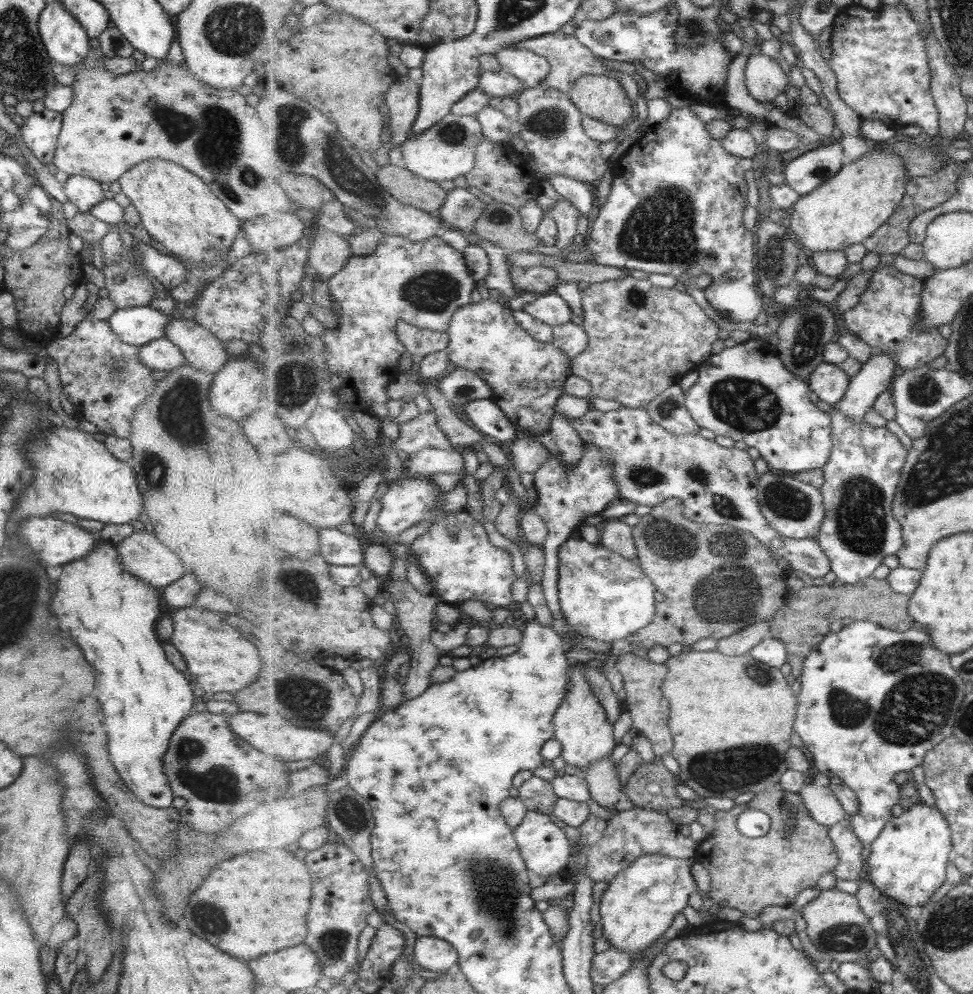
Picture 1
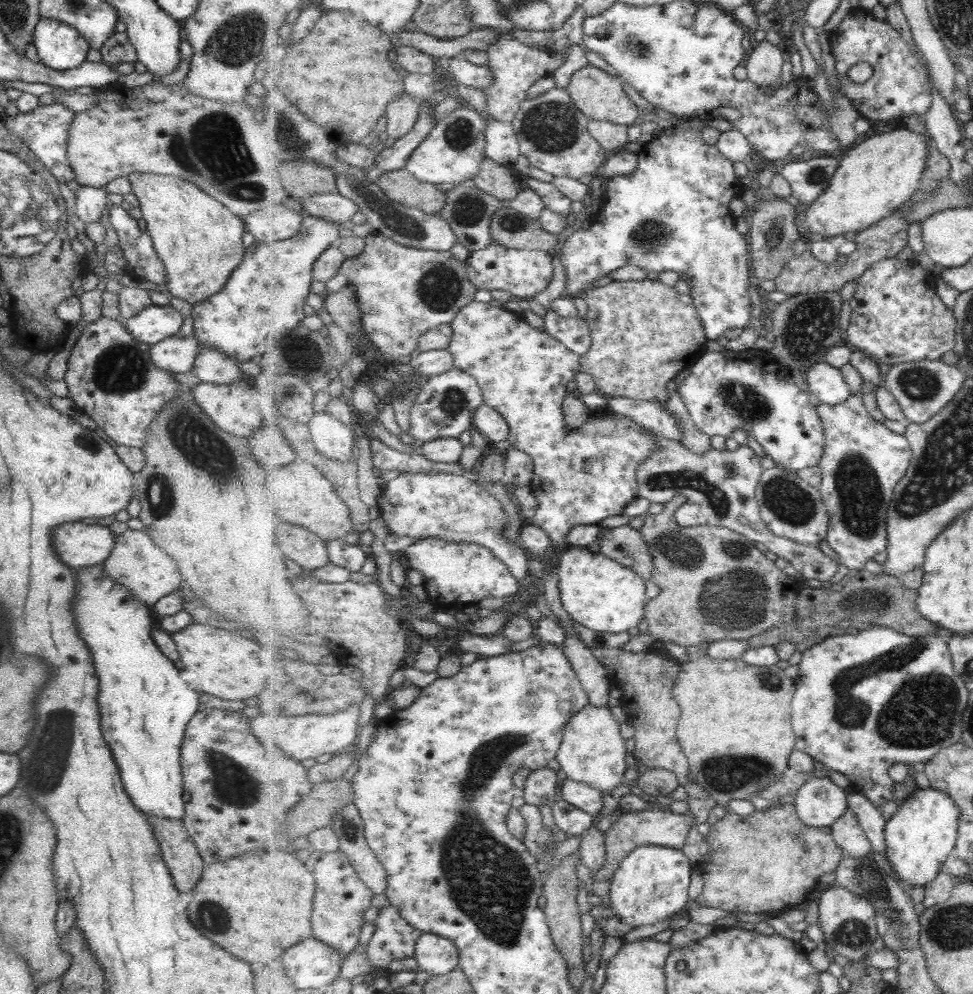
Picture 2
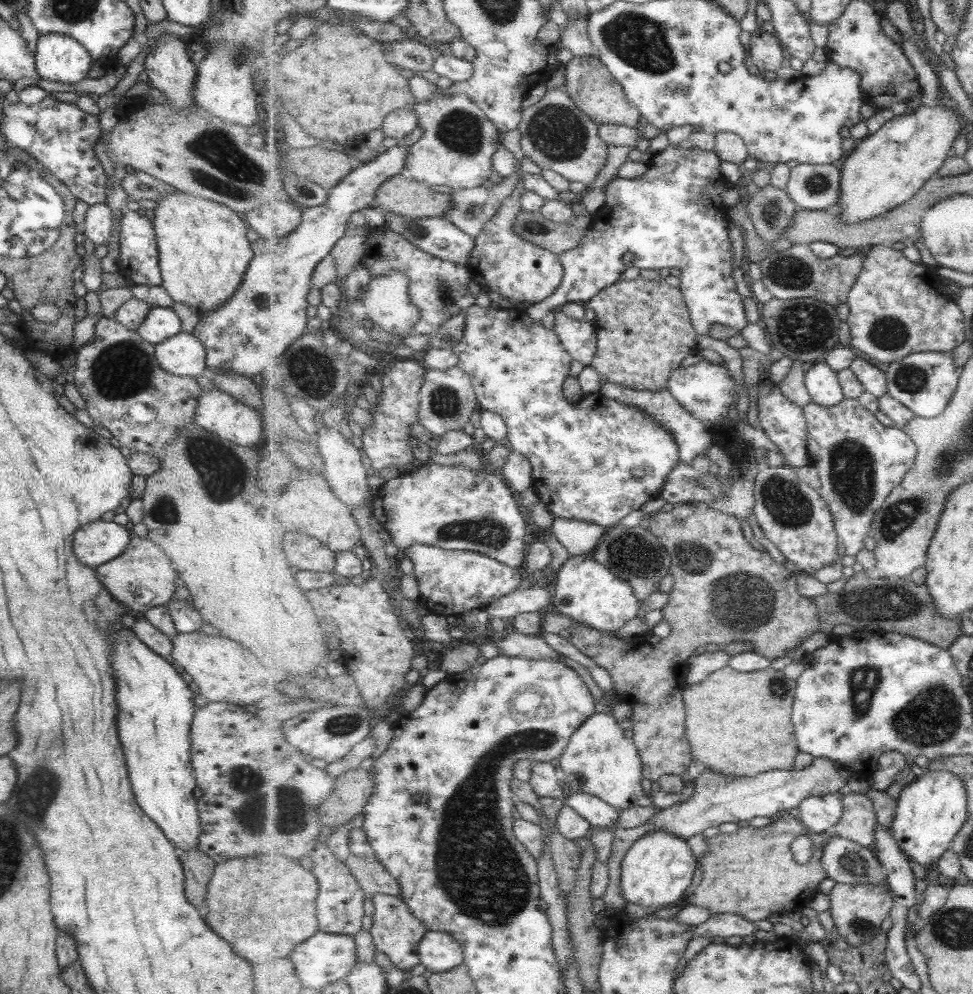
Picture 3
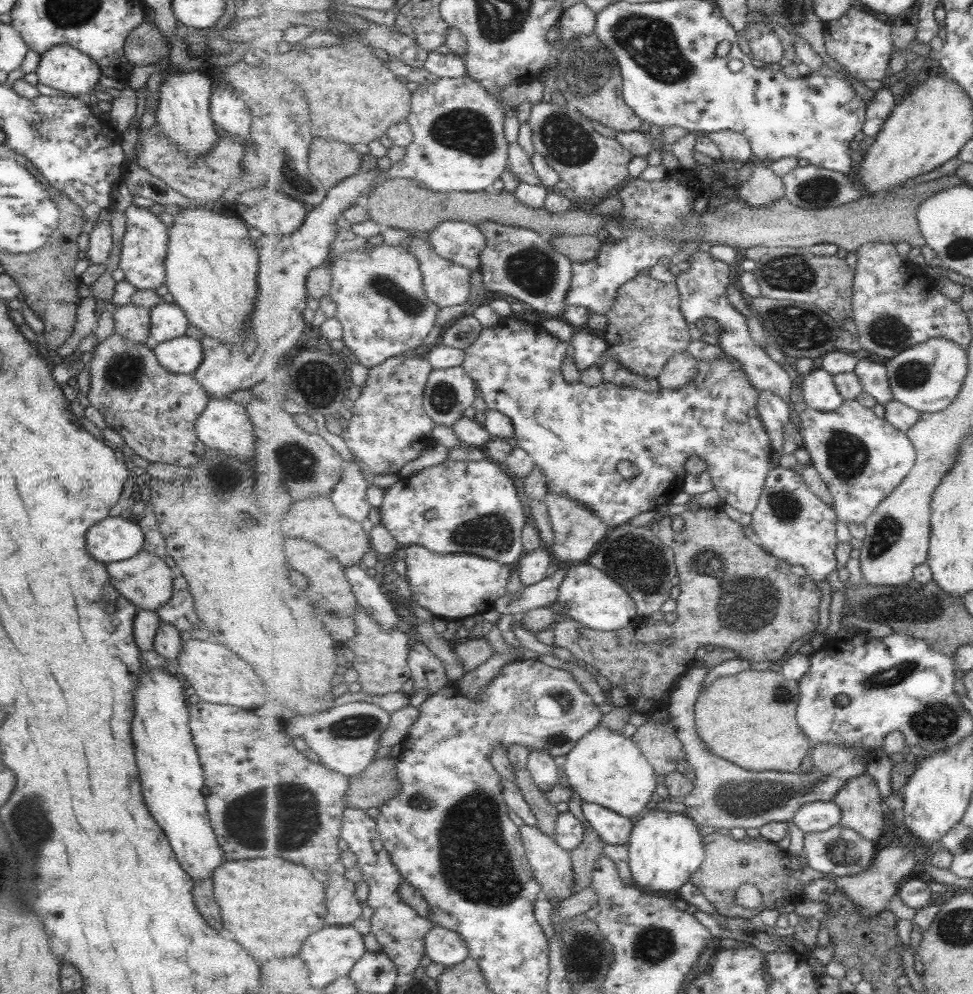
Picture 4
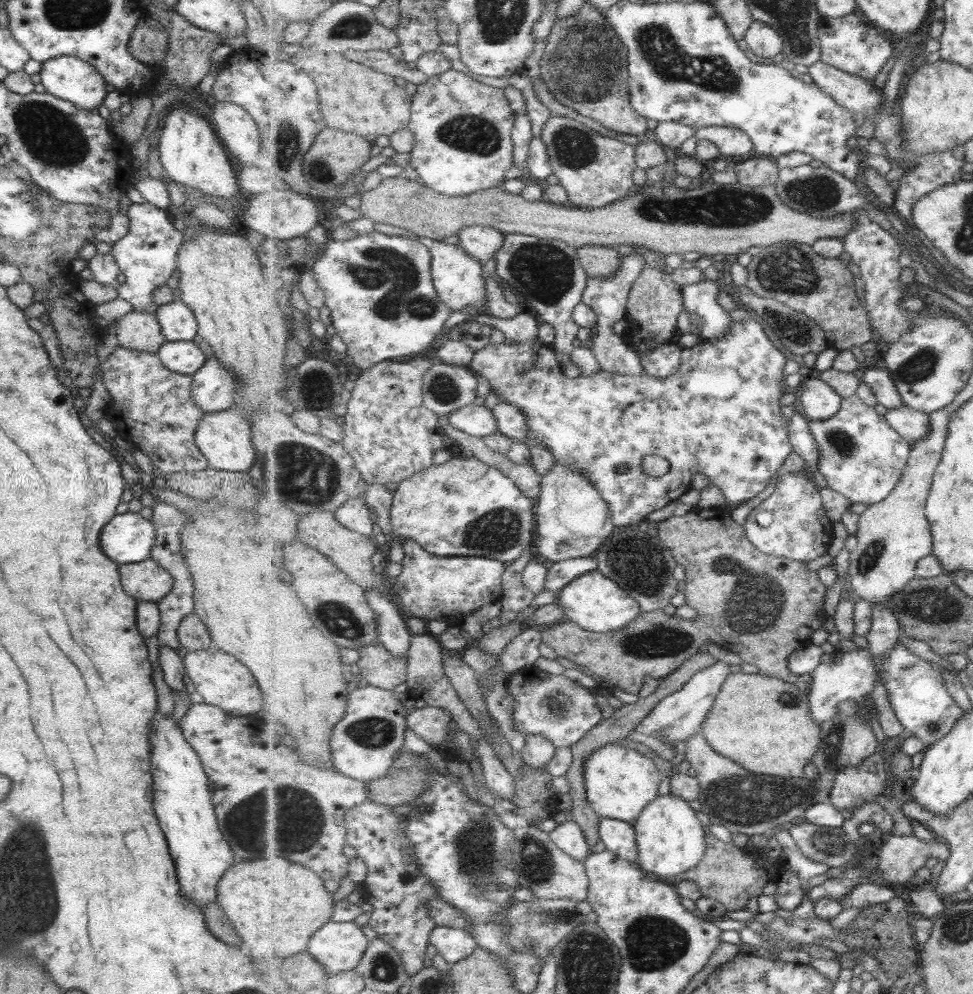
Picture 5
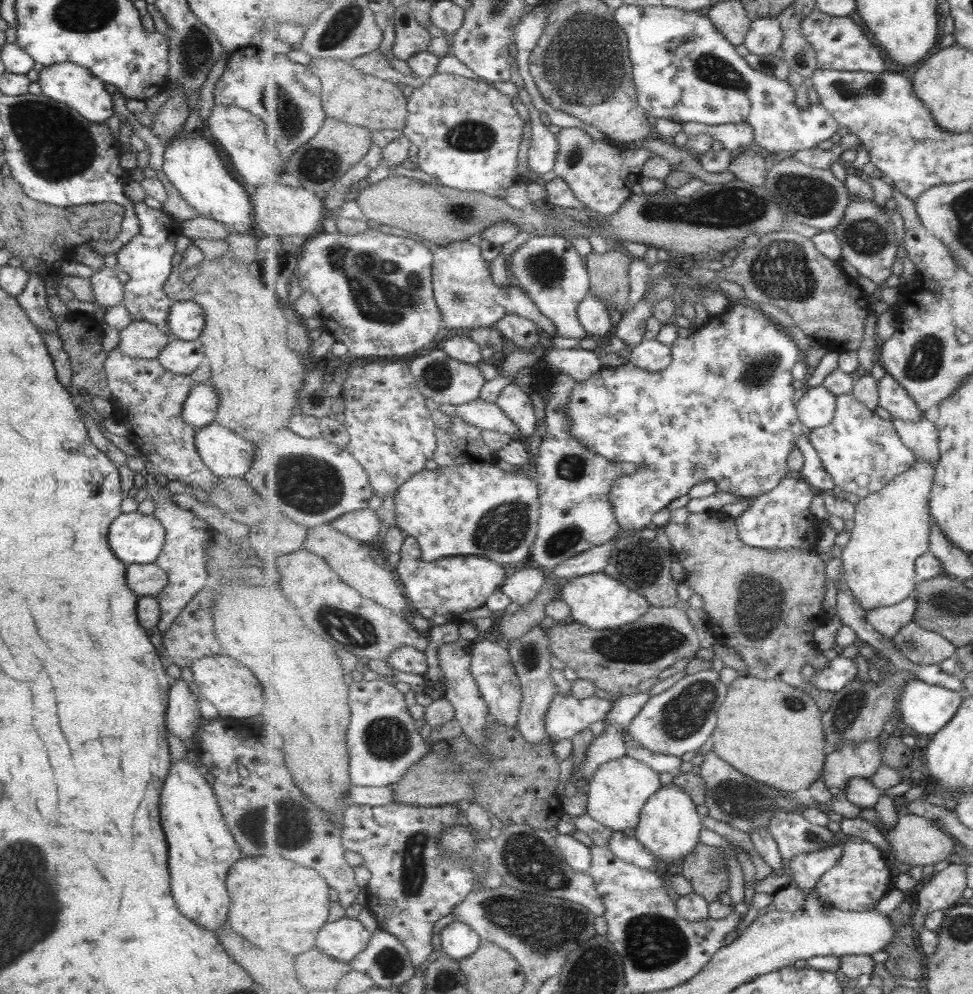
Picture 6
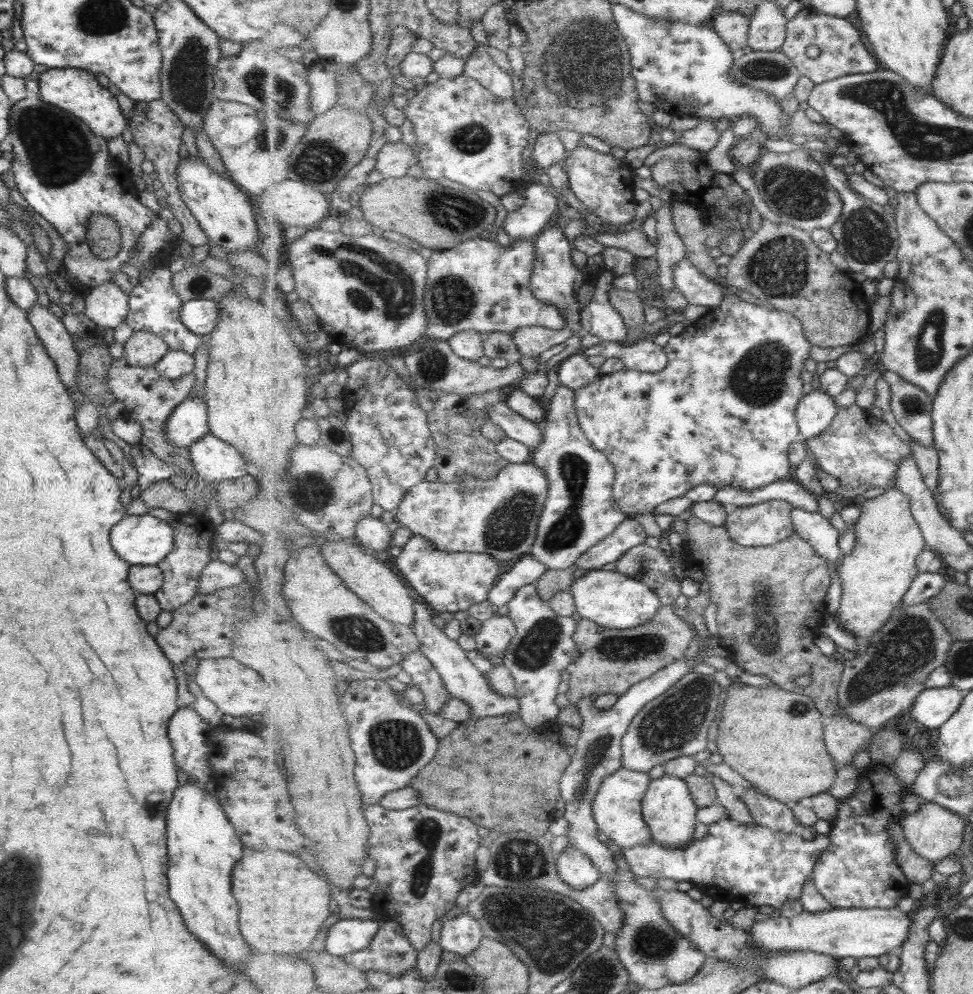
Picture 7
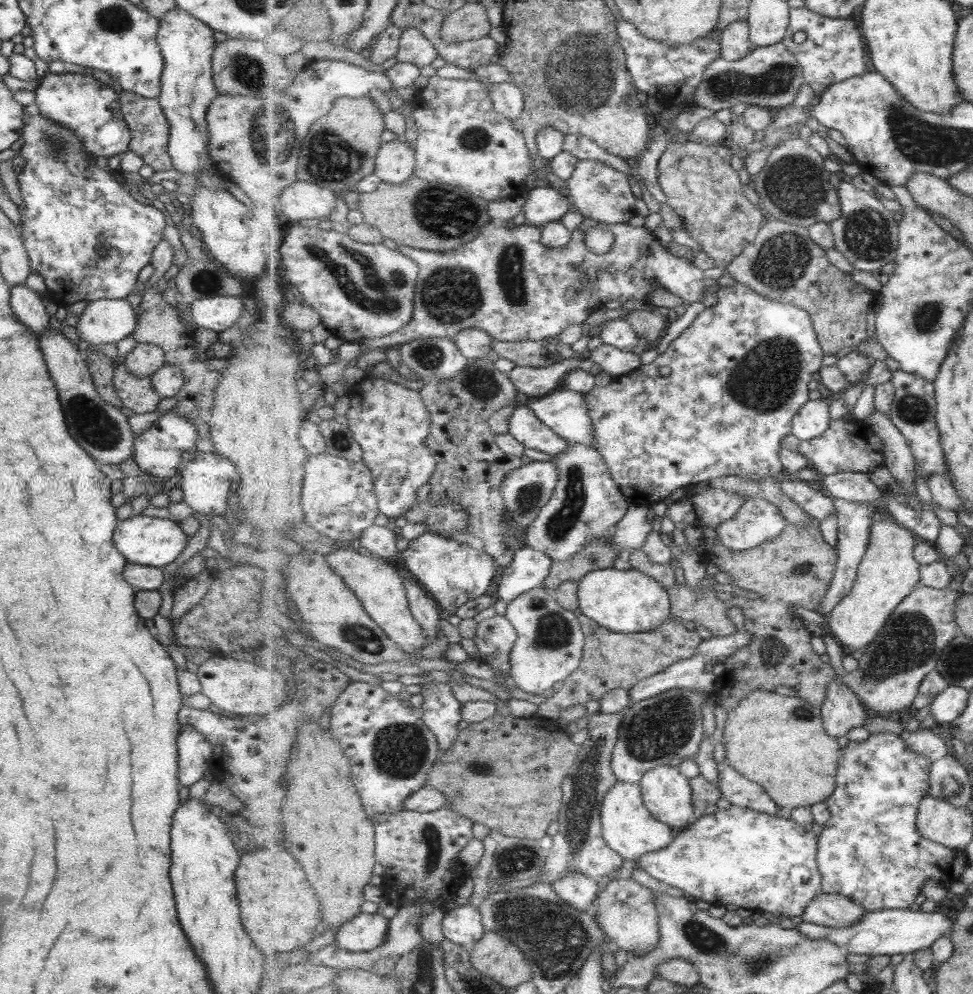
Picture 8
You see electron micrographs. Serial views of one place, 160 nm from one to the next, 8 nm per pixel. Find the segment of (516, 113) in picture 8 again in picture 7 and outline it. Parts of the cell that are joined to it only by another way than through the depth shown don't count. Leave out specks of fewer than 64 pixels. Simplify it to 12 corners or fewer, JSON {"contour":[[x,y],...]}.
{"contour":[[489,50],[466,60],[464,74],[497,98],[515,100],[513,77],[501,70]]}

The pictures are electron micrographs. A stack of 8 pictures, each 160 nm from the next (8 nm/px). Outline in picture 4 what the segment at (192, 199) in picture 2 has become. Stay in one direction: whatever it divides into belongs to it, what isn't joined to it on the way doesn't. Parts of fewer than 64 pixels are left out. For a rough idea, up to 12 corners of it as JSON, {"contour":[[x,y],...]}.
{"contour":[[182,209],[167,227],[167,299],[227,345],[248,339],[254,234]]}

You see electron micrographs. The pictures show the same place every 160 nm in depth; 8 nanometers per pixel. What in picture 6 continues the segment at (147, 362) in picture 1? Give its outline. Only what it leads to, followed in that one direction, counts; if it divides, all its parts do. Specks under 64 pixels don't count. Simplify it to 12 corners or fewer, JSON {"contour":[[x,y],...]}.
{"contour":[[171,339],[156,356],[188,376],[205,363],[199,342]]}

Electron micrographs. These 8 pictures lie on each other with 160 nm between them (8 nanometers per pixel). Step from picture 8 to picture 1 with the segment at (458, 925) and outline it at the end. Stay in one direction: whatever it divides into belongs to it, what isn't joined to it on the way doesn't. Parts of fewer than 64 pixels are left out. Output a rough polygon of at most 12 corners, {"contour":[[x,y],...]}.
{"contour":[[416,938],[414,960],[447,973],[460,955],[444,939]]}

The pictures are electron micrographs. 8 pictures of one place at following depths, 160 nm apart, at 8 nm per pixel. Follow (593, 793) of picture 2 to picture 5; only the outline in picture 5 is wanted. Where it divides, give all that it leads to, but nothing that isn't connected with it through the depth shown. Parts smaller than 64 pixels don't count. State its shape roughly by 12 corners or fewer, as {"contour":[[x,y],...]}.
{"contour":[[600,817],[600,840],[607,850],[639,862],[636,827]]}

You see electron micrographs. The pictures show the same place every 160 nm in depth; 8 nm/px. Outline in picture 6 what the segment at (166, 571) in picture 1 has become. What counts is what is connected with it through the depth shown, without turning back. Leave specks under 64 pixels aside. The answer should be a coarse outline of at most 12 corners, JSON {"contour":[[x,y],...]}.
{"contour":[[153,563],[126,565],[126,586],[153,597],[167,575]]}

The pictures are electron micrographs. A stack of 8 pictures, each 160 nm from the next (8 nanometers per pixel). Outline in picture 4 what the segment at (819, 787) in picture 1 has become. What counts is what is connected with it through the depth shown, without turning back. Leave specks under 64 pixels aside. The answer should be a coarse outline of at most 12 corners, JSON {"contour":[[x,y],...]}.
{"contour":[[833,801],[803,805],[793,823],[804,833],[839,826],[842,810]]}

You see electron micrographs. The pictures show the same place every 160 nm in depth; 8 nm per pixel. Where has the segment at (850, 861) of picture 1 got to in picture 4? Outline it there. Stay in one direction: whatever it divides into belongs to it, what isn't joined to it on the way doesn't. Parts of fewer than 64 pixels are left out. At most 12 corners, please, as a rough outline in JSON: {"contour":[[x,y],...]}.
{"contour":[[853,777],[834,798],[847,826],[875,842],[885,828],[875,778]]}

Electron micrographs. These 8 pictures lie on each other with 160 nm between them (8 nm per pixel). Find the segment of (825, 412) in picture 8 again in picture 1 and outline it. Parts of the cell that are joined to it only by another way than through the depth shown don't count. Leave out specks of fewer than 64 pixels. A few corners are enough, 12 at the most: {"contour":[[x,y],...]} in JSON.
{"contour":[[825,361],[808,383],[820,400],[835,406],[851,377]]}

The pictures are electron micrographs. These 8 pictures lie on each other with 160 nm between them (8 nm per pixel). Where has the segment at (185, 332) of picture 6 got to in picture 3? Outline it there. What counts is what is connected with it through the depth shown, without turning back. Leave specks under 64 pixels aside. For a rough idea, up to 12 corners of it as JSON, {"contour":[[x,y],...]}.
{"contour":[[151,306],[136,333],[149,344],[175,336],[171,307]]}

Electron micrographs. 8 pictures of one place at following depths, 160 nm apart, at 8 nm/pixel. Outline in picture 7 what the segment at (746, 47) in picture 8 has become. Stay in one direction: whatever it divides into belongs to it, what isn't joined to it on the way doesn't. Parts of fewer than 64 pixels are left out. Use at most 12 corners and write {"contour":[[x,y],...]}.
{"contour":[[719,10],[714,30],[734,54],[749,46],[751,19]]}

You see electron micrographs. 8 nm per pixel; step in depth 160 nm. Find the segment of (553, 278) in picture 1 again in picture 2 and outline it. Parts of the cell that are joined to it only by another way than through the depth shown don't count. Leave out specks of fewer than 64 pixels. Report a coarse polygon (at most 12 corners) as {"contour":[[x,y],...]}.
{"contour":[[494,240],[465,262],[478,289],[521,301],[548,288],[553,252]]}

